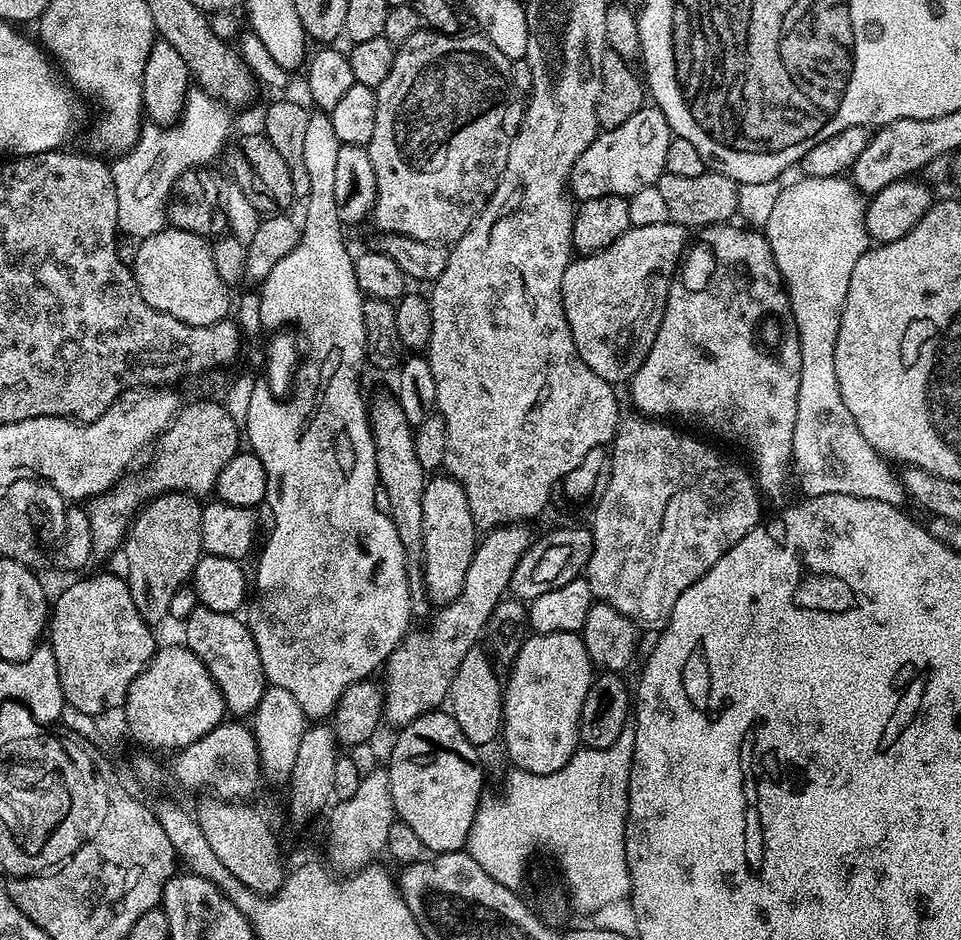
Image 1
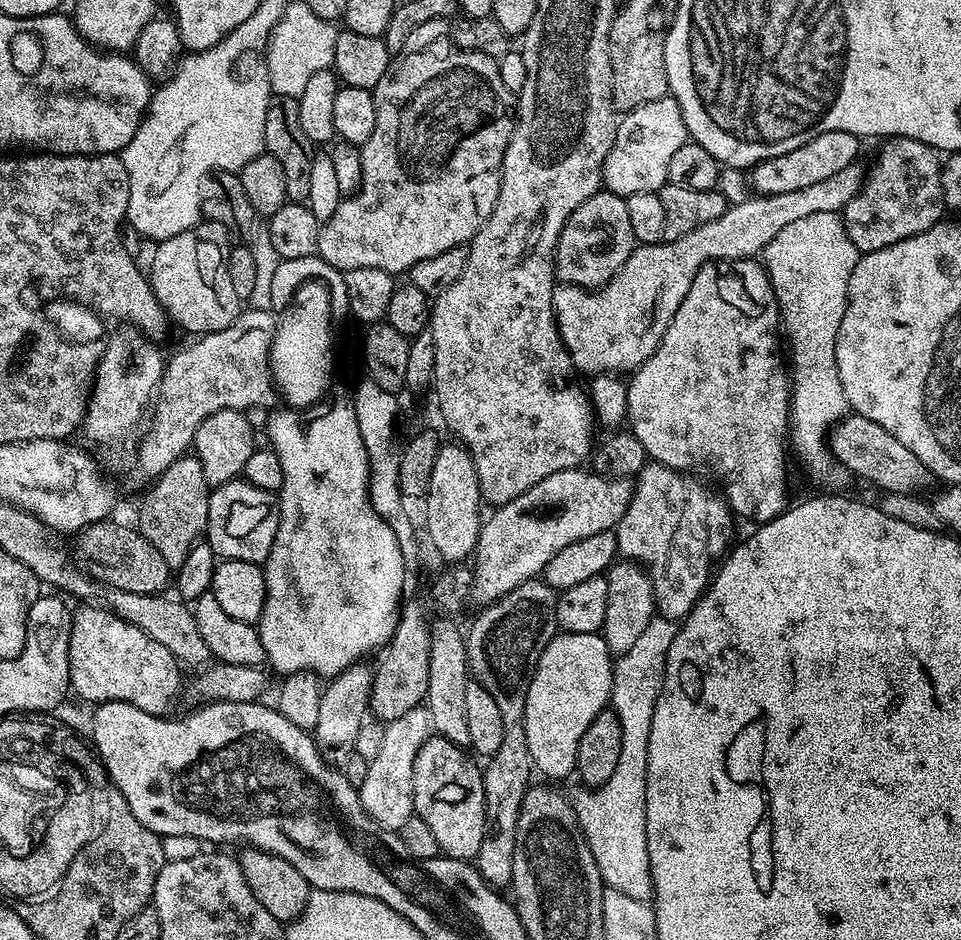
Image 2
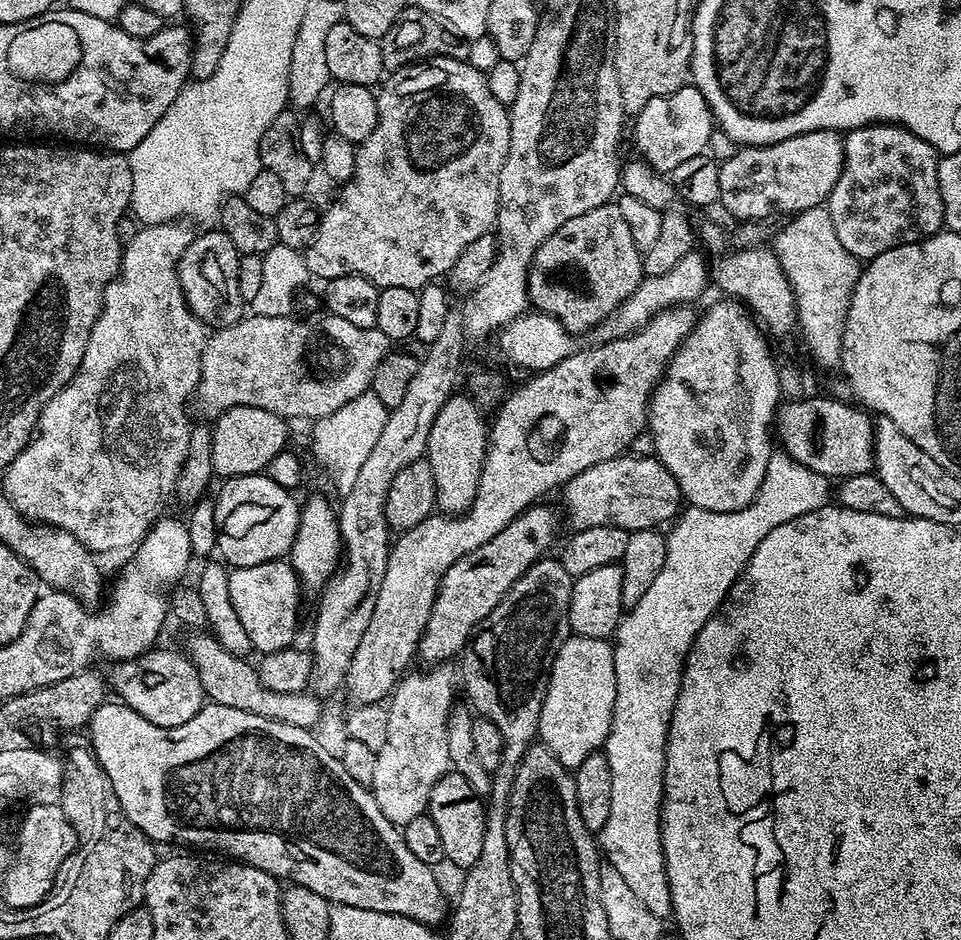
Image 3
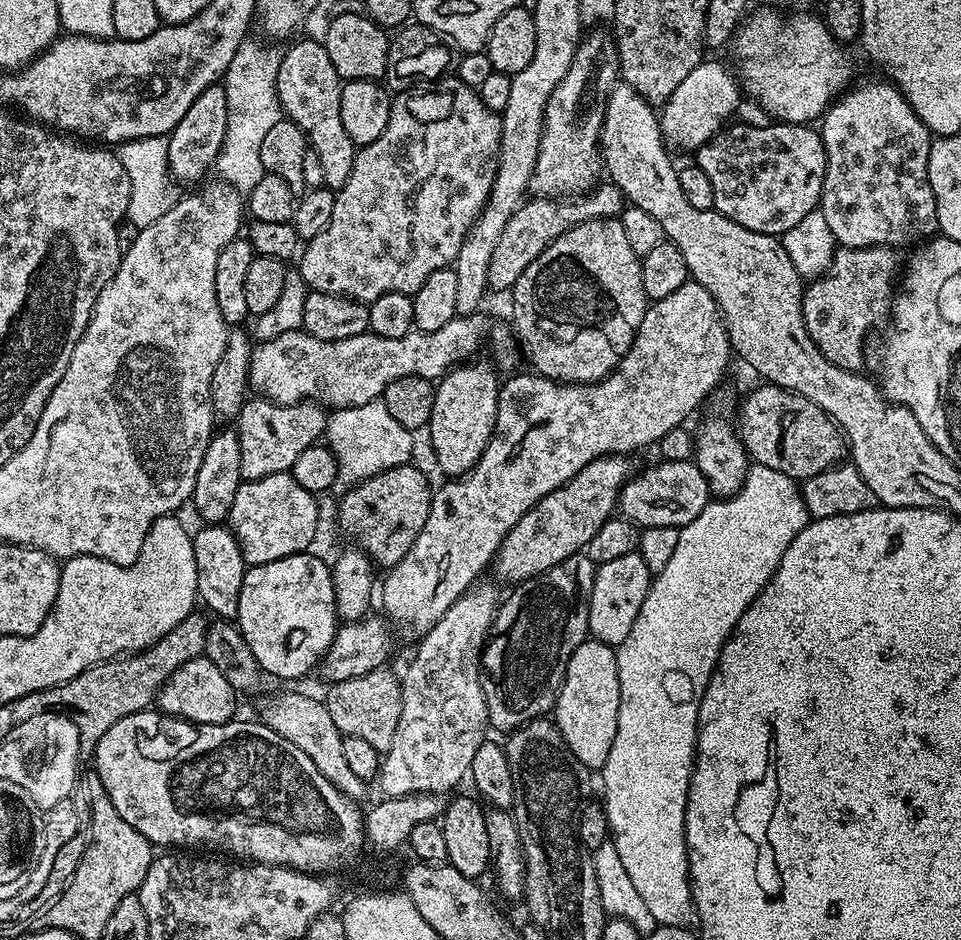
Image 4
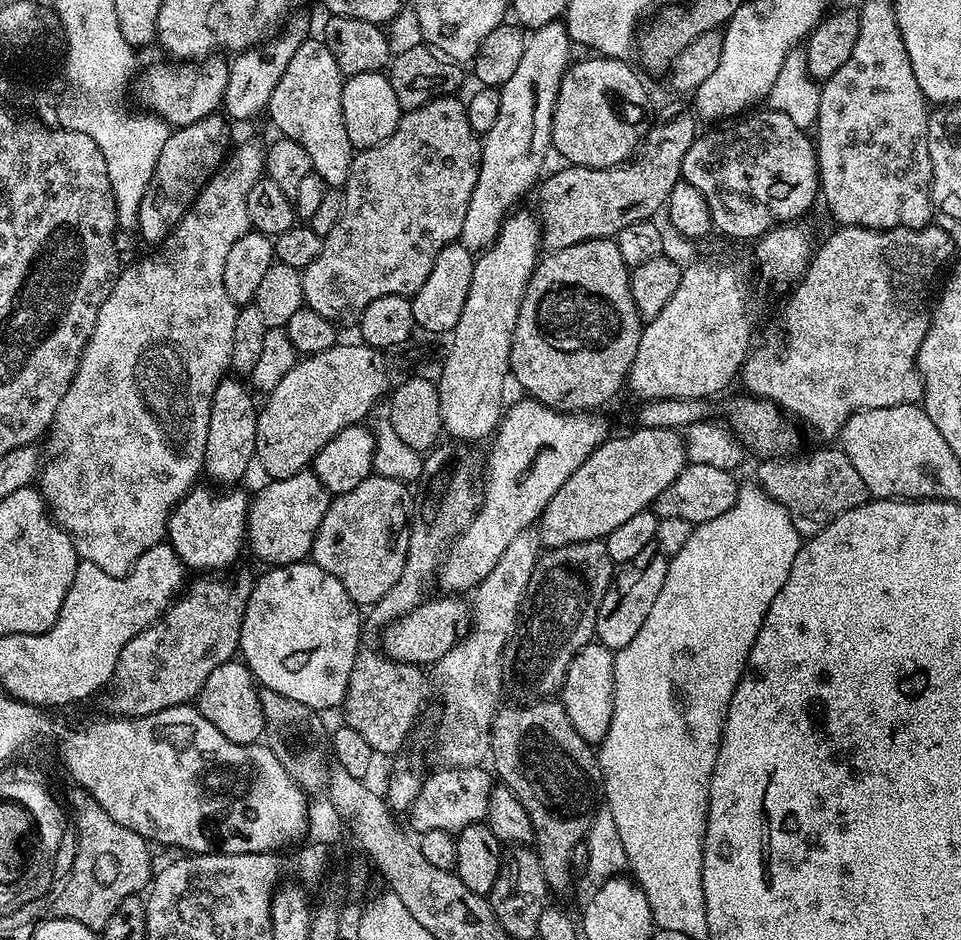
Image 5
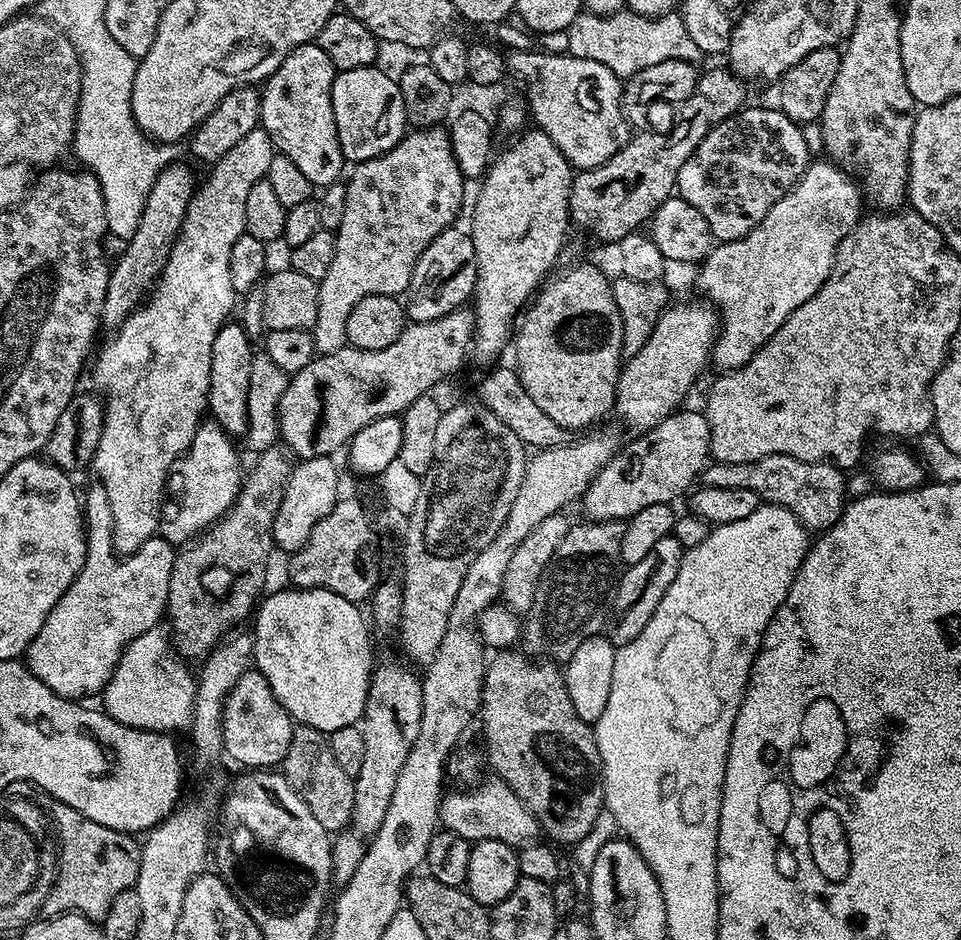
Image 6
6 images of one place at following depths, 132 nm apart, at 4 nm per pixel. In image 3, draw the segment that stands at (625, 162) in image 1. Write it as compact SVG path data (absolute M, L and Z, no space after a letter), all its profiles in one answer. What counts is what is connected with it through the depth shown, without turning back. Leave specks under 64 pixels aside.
M695 86L679 88L662 98L650 98L642 111L635 113L634 120L636 125L633 128L631 125L630 136L632 132L639 155L652 171L661 174L671 174L687 159L705 155L707 148L704 147L712 136L712 128L714 132L712 111Z

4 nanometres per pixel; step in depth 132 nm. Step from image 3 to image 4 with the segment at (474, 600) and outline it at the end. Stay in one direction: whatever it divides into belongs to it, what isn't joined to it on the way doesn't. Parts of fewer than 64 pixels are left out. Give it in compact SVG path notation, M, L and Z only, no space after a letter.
M617 454L603 456L590 462L590 466L582 466L582 470L578 474L574 474L574 478L570 478L570 482L566 482L562 486L558 486L558 490L546 494L546 498L542 498L529 512L522 514L522 518L518 518L518 522L512 527L510 534L506 534L502 546L496 551L494 569L496 568L497 574L502 579L509 580L509 585L515 586L521 580L529 580L566 562L566 558L581 555L587 549L590 538L594 538L596 531L602 527L602 522L611 520L617 511L620 492L634 472L632 464L628 460L631 459L627 455Z

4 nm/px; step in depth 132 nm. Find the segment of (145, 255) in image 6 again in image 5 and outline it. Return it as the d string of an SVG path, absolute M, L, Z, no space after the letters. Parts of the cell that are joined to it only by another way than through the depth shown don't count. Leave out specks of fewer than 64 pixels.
M213 114L198 122L190 122L190 126L169 131L166 146L162 146L162 154L158 154L158 162L154 166L154 174L150 174L150 182L146 186L146 194L142 194L142 206L138 206L138 226L135 231L148 246L159 246L178 222L187 214L196 195L203 190L208 178L220 169L230 152L228 144L229 121L223 115Z

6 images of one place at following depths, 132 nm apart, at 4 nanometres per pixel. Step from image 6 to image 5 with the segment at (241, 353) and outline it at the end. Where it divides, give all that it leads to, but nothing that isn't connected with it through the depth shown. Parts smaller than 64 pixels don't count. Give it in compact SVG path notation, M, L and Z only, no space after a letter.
M234 379L236 380L221 380L218 390L214 390L214 402L210 406L210 434L206 434L204 472L218 486L239 485L240 479L247 474L248 467L256 460L258 404L257 401L252 401L253 393L249 385L243 379Z

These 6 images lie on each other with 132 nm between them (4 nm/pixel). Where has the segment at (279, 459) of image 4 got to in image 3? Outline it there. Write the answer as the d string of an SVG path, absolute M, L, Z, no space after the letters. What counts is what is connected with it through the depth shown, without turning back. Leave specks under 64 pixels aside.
M234 406L228 408L215 417L216 424L211 425L212 445L214 452L213 473L220 478L231 478L233 476L255 476L263 473L268 464L279 452L285 451L288 440L289 421L278 414L270 414L270 410L258 410L258 406Z

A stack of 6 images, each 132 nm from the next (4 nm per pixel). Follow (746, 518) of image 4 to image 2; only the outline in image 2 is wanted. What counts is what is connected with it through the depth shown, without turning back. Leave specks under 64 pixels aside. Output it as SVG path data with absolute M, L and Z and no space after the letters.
M659 614L653 615L650 623L646 626L646 630L642 630L642 635L634 642L634 646L630 646L630 650L619 653L615 657L614 667L612 670L612 690L613 693L628 692L628 713L620 716L622 738L621 753L618 756L618 764L614 767L614 772L610 775L609 780L599 788L581 787L581 792L571 793L570 803L573 811L576 812L576 820L580 823L580 831L584 833L584 838L590 846L590 854L594 856L594 862L600 871L600 879L604 881L607 887L614 890L622 890L622 894L630 894L630 898L638 898L639 900L651 901L652 895L652 875L650 874L650 860L646 854L646 746L650 742L650 718L654 716L654 706L656 699L660 693L660 683L664 680L664 671L666 670L666 658L670 654L670 642L674 642L676 637L677 625L673 621Z

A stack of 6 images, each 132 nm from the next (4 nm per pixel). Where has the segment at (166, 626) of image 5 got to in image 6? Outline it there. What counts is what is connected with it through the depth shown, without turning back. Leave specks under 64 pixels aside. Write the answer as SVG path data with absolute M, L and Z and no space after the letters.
M273 446L261 452L258 462L253 468L247 469L240 485L240 494L232 503L232 509L222 519L216 521L208 531L200 533L195 540L183 545L176 552L170 574L166 620L172 623L170 632L179 651L189 661L203 661L216 649L221 640L239 629L236 627L247 616L249 619L253 615L265 591L264 583L268 580L268 563L272 560L272 552L274 553L272 542L274 518L278 518L278 506L282 506L282 494L293 467L293 461L283 447Z

